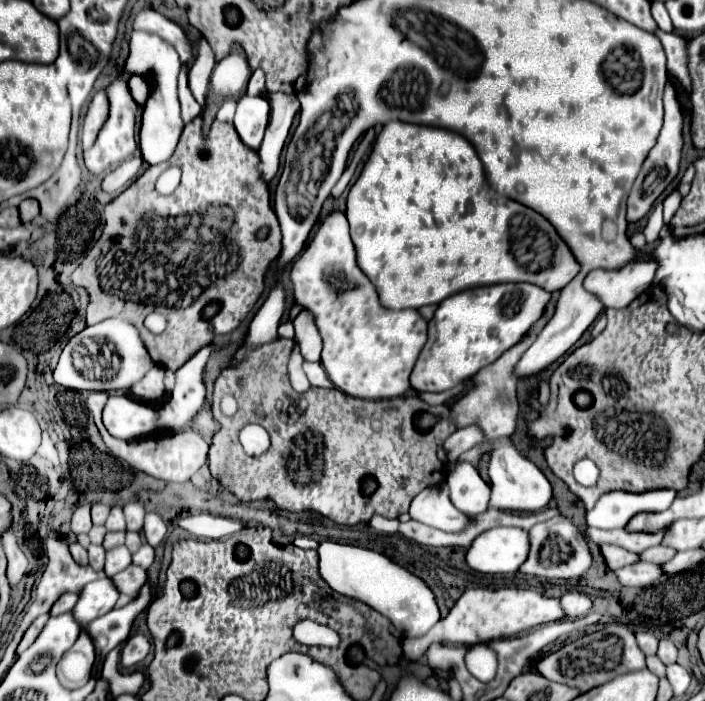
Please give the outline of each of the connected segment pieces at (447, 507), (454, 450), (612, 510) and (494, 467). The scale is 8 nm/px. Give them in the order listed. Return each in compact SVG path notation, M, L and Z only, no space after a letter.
M446 481L438 487L429 486L414 497L408 513L414 521L426 523L430 527L438 527L442 531L460 531L470 521L466 519L464 513L454 511L454 505L448 497L449 490Z
M464 427L458 429L456 433L452 433L446 441L444 441L444 451L448 453L448 459L454 461L460 453L464 453L466 449L470 449L472 445L480 443L484 439L484 435L480 433L478 427Z
M656 489L644 493L626 493L626 491L612 491L598 499L596 507L588 511L586 521L588 527L596 529L618 529L626 527L626 523L636 513L658 513L670 507L674 501L676 491L672 489Z
M510 439L498 441L494 445L488 475L490 475L490 487L492 487L490 509L536 513L536 511L544 509L552 499L552 487L550 487L548 479L544 477L544 473L532 461L520 457L520 453L514 449Z

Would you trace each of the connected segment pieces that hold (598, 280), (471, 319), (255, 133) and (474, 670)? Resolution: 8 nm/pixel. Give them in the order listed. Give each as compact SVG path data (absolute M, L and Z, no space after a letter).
M636 261L614 271L594 269L584 279L584 289L598 296L606 309L624 309L652 285L656 267L656 261Z
M530 283L484 285L484 287L472 287L472 289L450 295L438 305L432 321L428 323L428 341L424 349L420 351L420 357L410 375L412 387L416 391L440 393L440 391L448 391L456 387L458 383L474 377L482 367L496 361L504 351L514 347L526 335L526 331L542 317L548 301L550 301L550 293Z
M244 95L238 101L234 127L240 135L240 139L244 141L244 145L250 147L252 151L258 151L258 147L262 143L264 129L268 125L268 115L270 115L270 105L264 97Z
M482 643L470 647L466 655L466 665L468 671L482 683L492 681L492 677L496 675L496 655Z

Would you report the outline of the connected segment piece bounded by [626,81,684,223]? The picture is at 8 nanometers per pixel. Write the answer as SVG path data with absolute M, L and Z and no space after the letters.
M668 81L666 91L664 91L664 127L660 131L658 143L652 147L648 159L642 165L642 171L638 173L630 197L628 197L628 215L626 219L630 223L642 219L654 205L654 201L662 195L662 191L674 181L674 177L678 175L678 165L680 165L680 151L682 151L682 125L684 125L684 115L682 115L682 107L678 103L678 93L674 87L674 81Z

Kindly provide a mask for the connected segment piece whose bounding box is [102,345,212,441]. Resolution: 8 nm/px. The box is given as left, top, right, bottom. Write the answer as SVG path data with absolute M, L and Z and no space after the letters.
M206 345L175 372L175 387L168 397L168 401L162 403L162 407L152 407L148 403L136 401L126 395L112 395L102 411L102 423L108 429L108 433L116 439L132 441L132 439L148 437L154 433L178 433L178 431L190 429L194 417L198 415L198 411L202 409L202 405L206 401L204 373L208 361L210 361L210 355L212 355L212 345Z

